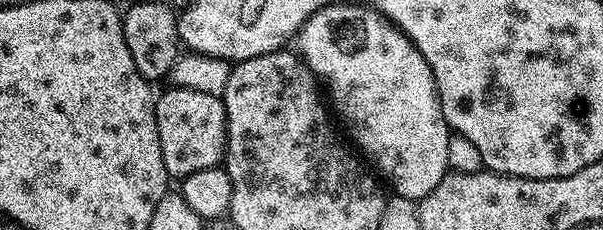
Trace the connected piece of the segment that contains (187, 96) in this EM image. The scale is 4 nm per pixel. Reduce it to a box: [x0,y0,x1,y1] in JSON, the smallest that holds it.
[155,86,227,181]

